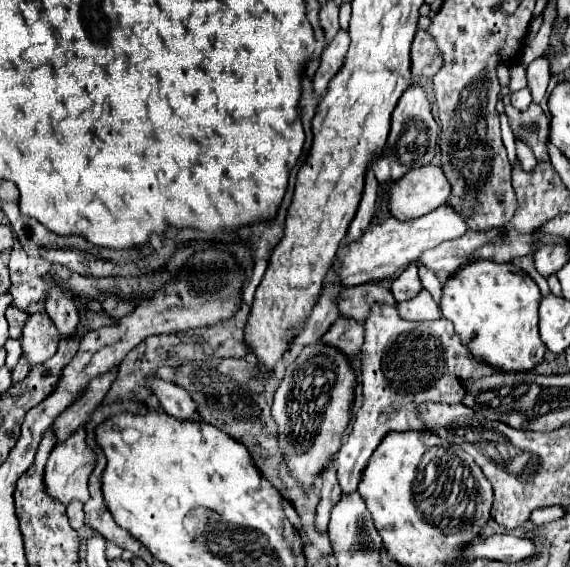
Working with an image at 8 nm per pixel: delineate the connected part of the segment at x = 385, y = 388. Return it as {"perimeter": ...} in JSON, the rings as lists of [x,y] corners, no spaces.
{"perimeter":[[[373,305],[365,321],[361,405],[337,453],[337,479],[341,491],[345,495],[357,491],[363,469],[387,431],[425,429],[425,421],[419,415],[423,403],[461,403],[471,375],[473,355],[461,343],[451,321],[443,317],[435,321],[405,321],[399,319],[395,307]]]}

